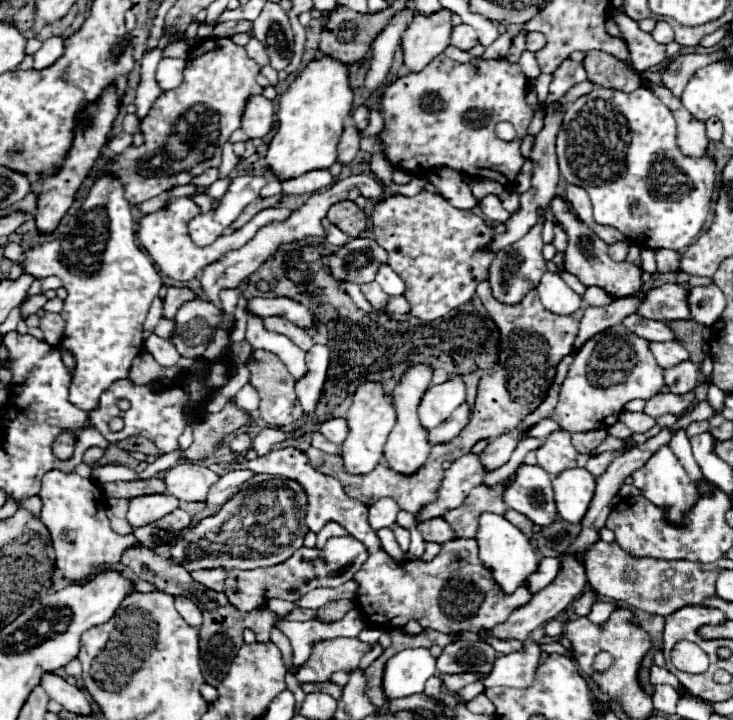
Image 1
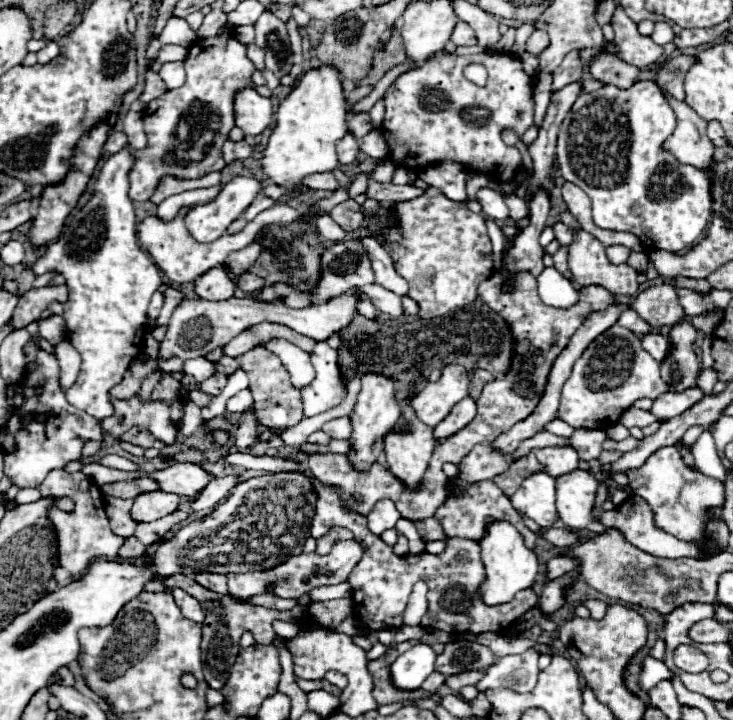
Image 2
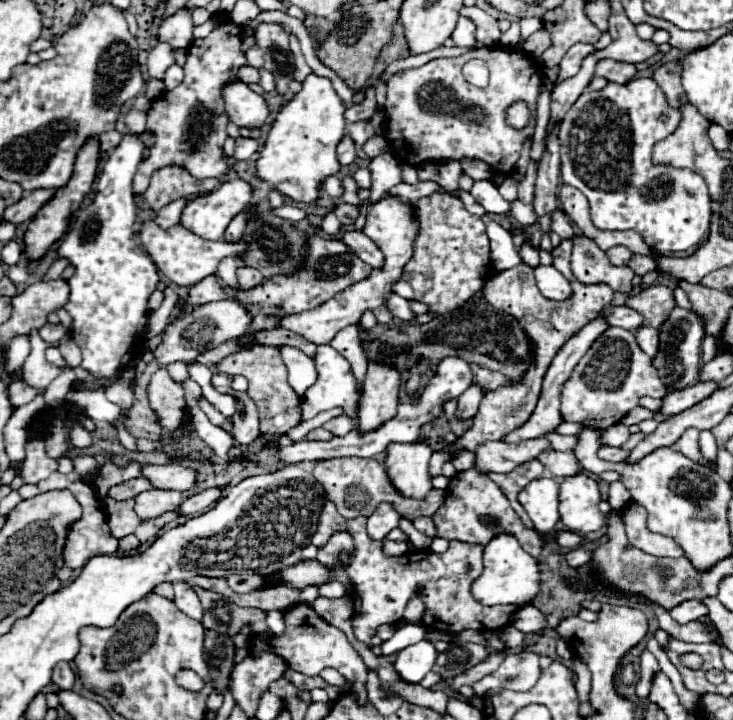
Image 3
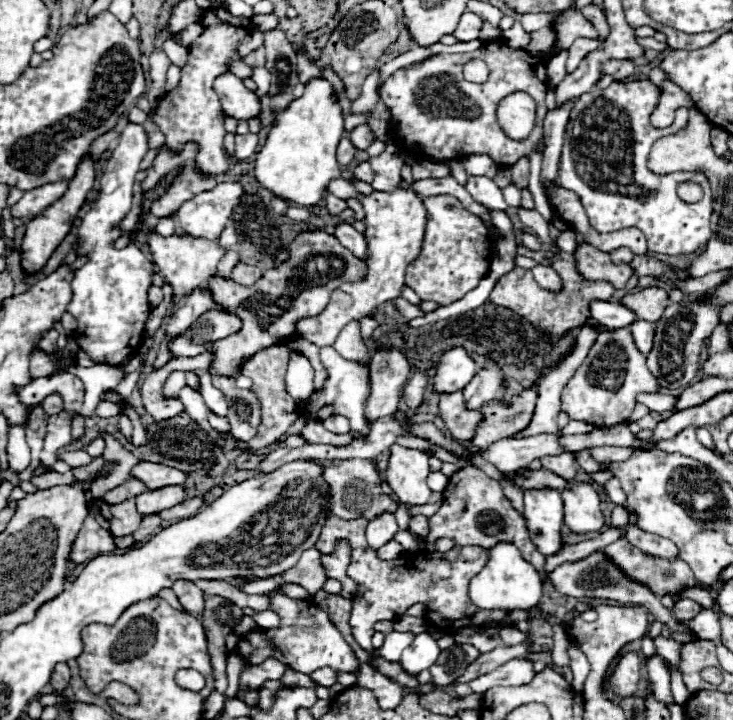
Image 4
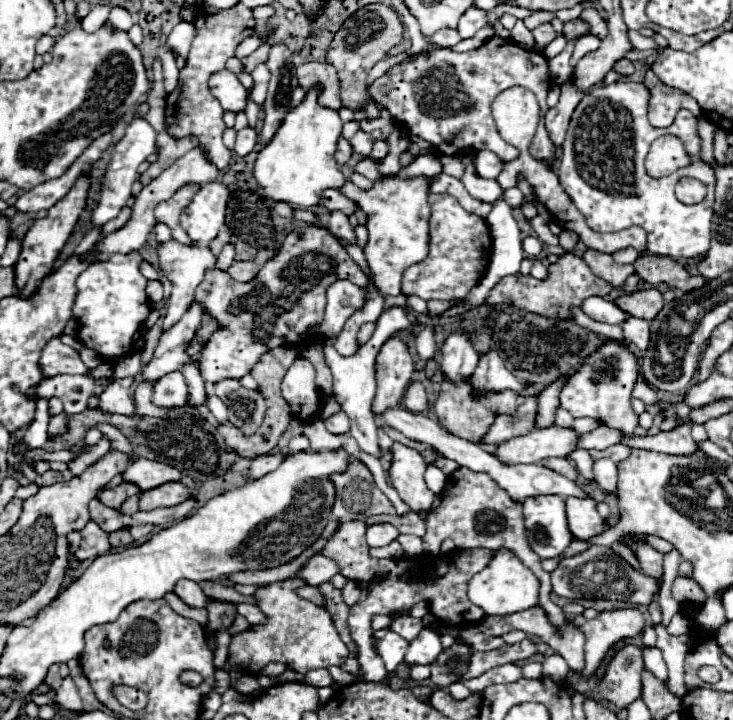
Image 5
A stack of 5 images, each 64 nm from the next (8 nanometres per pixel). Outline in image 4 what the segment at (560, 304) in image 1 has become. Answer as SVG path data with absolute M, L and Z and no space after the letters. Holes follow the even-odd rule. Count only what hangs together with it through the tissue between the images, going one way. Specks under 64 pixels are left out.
M536 264L532 268L532 274L536 278L536 282L544 288L544 290L552 290L552 292L560 292L562 290L562 280L560 276L556 274L556 270L552 266L542 266L542 264Z

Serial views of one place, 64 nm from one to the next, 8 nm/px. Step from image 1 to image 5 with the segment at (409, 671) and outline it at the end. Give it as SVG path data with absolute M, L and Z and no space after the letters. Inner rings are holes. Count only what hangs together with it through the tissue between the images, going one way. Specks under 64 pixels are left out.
M424 628L410 642L410 646L406 650L406 656L404 656L404 662L406 662L406 666L412 666L412 664L432 664L438 658L440 652L442 652L440 636L436 632L432 632L430 628Z

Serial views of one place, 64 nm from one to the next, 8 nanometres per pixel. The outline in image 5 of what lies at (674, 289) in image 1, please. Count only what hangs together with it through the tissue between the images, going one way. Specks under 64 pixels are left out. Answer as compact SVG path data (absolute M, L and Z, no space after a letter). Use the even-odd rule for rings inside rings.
M652 288L652 290L642 290L642 292L634 292L630 296L616 298L614 304L618 308L622 308L626 314L632 314L634 318L652 320L664 308L664 298L662 298L660 290Z

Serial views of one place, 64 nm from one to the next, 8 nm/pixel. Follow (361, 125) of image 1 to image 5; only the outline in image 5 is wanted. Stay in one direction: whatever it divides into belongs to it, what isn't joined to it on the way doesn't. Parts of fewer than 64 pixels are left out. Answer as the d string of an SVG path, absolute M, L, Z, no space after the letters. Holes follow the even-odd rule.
M358 130L352 138L350 138L350 144L352 144L352 150L356 154L362 154L362 156L368 156L370 150L372 150L372 144L374 144L374 138L362 130Z

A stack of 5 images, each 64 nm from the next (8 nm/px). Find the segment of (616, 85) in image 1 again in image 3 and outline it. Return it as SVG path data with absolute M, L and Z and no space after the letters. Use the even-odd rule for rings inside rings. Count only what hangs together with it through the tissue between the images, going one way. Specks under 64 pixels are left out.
M600 60L596 64L596 70L594 70L596 76L600 78L606 78L608 82L616 82L616 84L628 84L634 74L636 74L636 66L634 64L626 64L626 62L616 62L616 60Z

